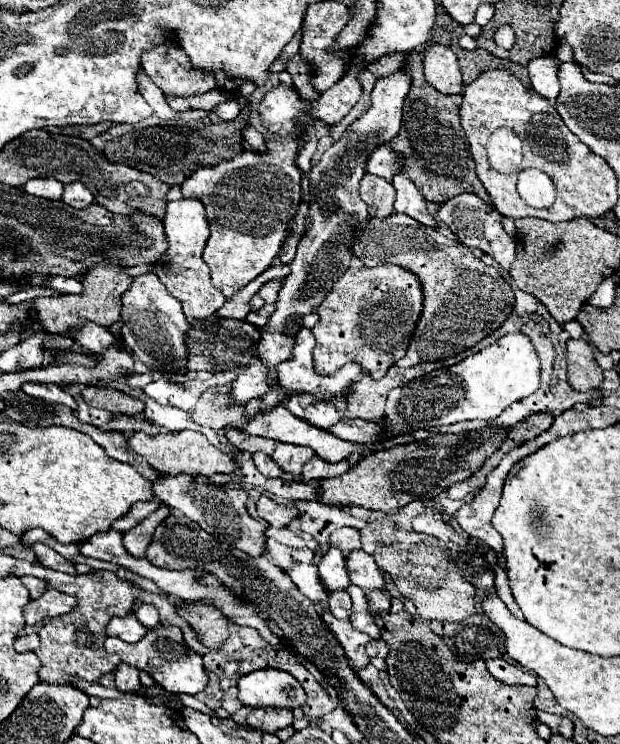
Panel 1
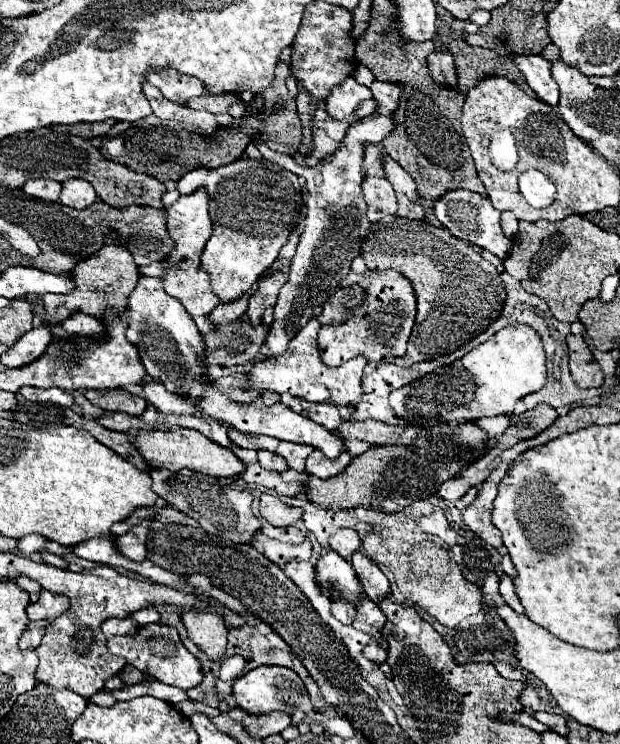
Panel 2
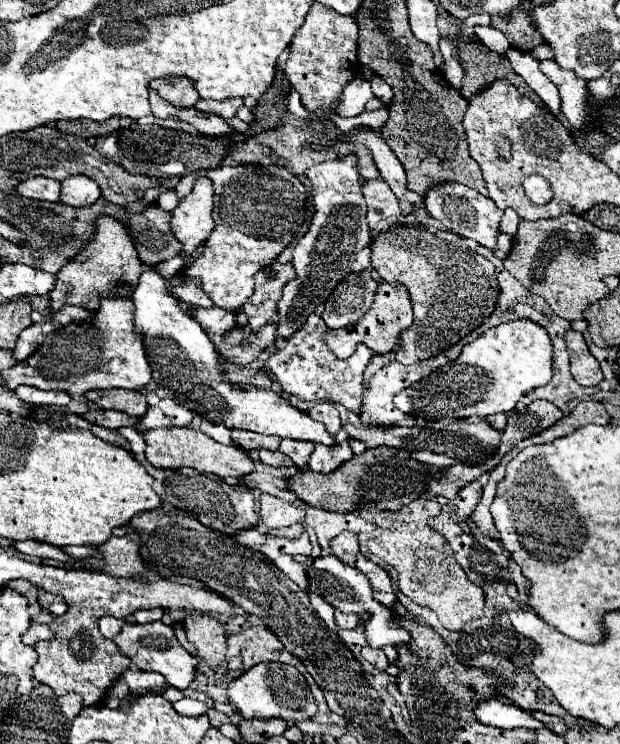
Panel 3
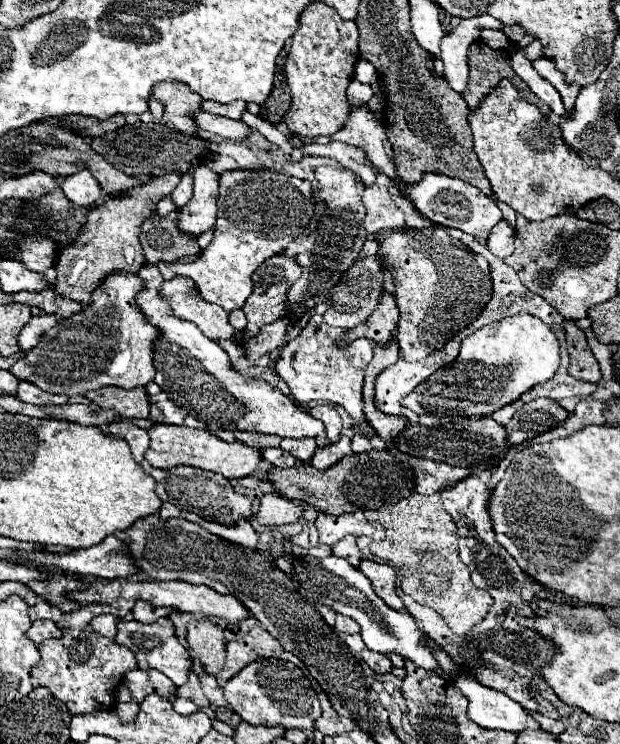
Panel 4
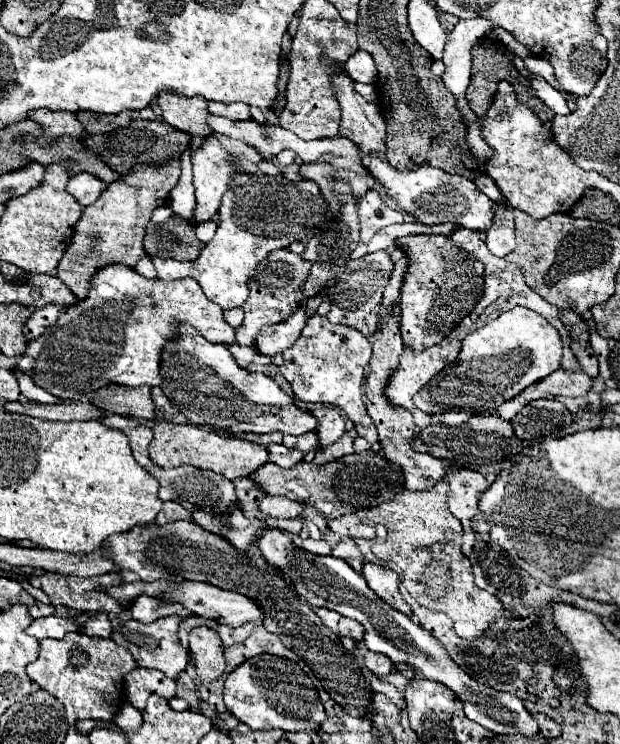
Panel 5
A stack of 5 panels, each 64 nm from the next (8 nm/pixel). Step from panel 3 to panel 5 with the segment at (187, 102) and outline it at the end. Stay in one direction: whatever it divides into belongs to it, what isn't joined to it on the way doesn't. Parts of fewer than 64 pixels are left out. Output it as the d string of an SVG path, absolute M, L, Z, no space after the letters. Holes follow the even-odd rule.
M164 94L158 96L158 104L162 108L164 122L172 124L174 128L190 134L190 136L208 136L214 130L208 126L208 100L194 96L194 98L182 98Z

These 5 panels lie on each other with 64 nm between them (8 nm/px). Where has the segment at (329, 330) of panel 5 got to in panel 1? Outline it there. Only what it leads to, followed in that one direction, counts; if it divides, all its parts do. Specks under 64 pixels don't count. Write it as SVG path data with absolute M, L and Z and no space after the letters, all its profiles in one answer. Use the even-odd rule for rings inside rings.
M302 328L296 335L296 344L292 348L292 358L290 360L284 360L276 366L276 382L278 388L286 390L288 394L310 394L312 398L316 400L332 400L332 398L346 398L348 394L352 394L352 386L360 380L362 376L362 368L358 362L350 362L350 364L344 364L340 370L336 370L334 374L328 374L328 376L320 376L314 368L314 356L312 356L312 350L316 346L316 340L312 336L312 330L310 328ZM254 360L232 382L232 398L236 402L248 402L256 396L264 396L270 388L274 388L272 384L268 384L270 382L268 374L270 374L270 368L264 366L260 360Z

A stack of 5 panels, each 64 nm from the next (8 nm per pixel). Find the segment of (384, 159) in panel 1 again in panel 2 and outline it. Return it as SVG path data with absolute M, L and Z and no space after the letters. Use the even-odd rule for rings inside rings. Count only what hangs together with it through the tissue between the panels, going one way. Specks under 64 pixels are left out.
M364 146L364 176L384 176L384 166L376 146Z

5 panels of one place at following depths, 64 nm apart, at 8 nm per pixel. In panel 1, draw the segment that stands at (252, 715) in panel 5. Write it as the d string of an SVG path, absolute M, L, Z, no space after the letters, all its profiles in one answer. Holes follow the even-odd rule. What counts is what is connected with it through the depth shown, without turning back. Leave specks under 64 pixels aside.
M274 668L256 670L240 676L238 680L238 700L250 708L304 708L306 692L300 688L300 682L284 672Z

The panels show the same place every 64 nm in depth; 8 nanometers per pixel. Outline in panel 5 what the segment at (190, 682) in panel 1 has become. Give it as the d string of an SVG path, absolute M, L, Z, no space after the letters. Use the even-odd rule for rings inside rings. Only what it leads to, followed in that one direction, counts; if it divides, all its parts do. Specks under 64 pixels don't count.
M168 616L168 618L156 620L152 624L142 624L138 620L112 618L112 640L118 646L126 646L132 652L138 666L156 668L156 670L164 672L166 676L176 678L188 666L188 652L186 652L186 660L184 660L184 648L178 640L178 628L184 618L186 616Z

